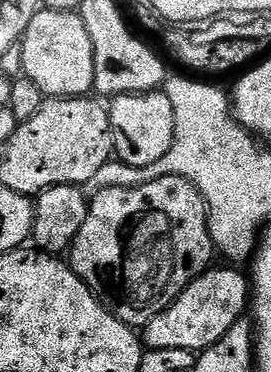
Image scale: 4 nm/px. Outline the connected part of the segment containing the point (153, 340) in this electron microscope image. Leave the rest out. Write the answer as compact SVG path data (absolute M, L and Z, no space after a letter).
M211 267L197 277L160 315L153 317L141 330L140 337L146 349L160 351L188 351L197 354L212 347L237 321L243 320L245 311L252 301L252 281L241 273L241 268Z

